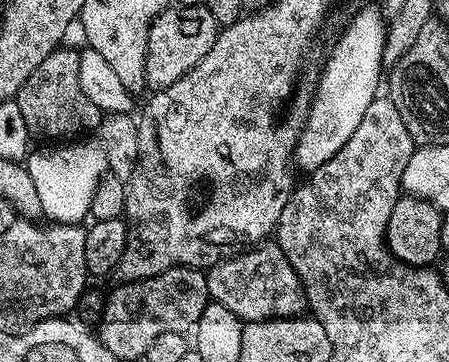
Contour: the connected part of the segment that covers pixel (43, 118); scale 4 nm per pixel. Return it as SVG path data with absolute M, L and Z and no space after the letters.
M66 49L53 50L48 60L44 60L28 80L24 80L18 93L16 100L20 104L20 113L24 115L24 124L28 124L28 132L35 139L70 140L75 136L89 135L86 134L89 130L90 133L97 131L102 123L103 112L80 88L80 53L77 49Z

